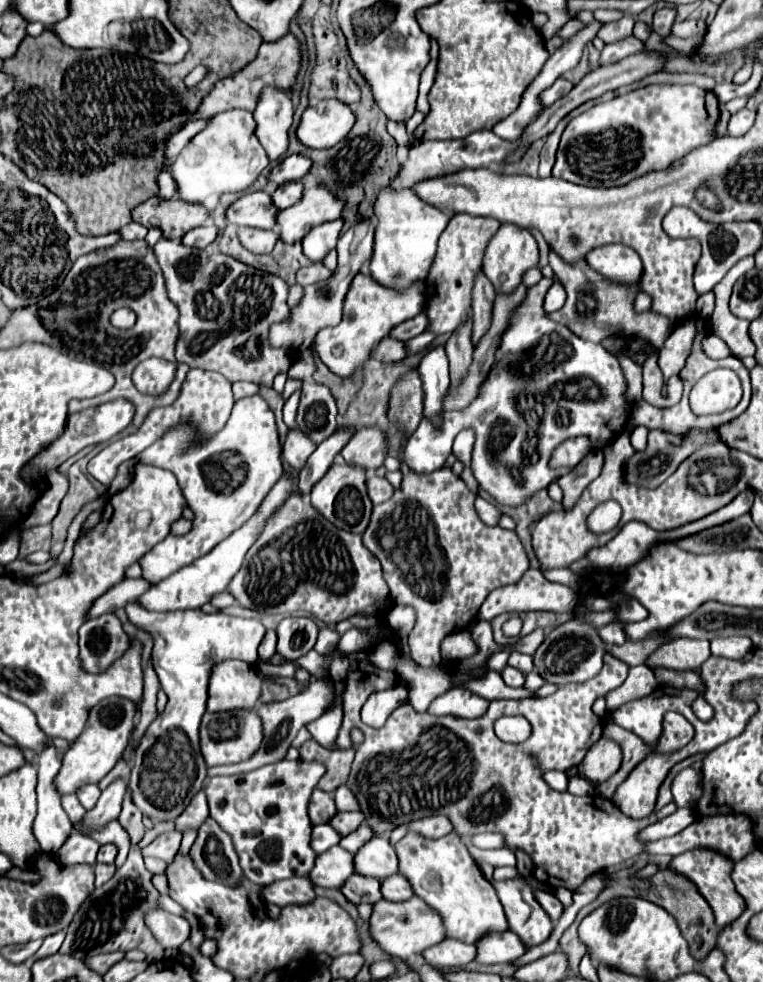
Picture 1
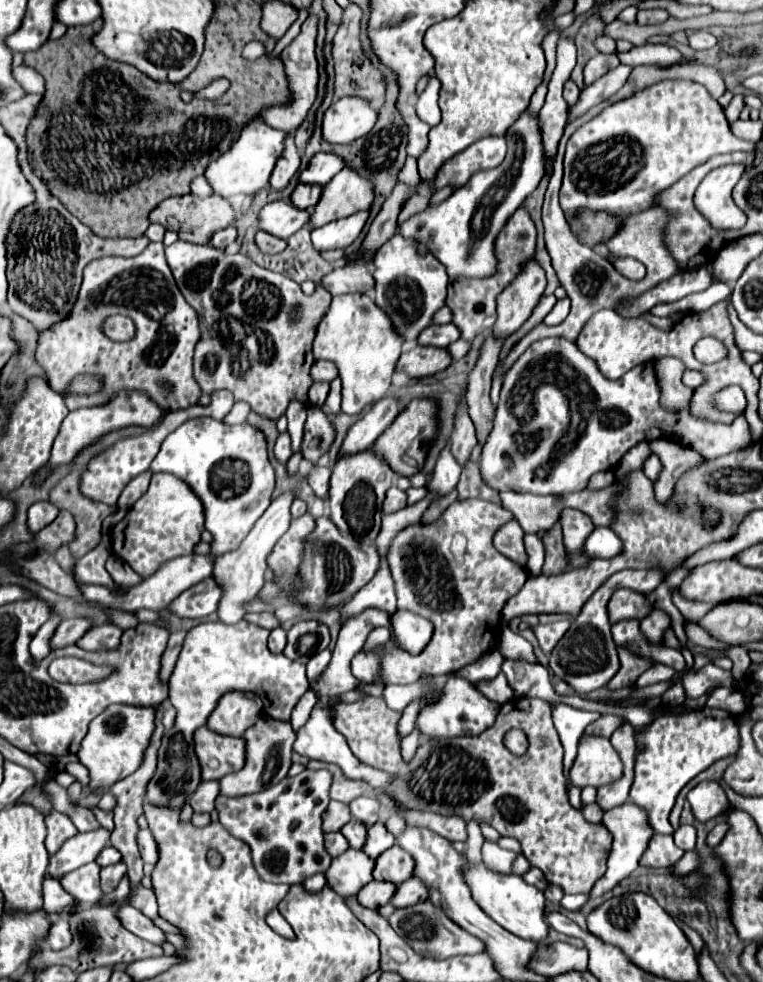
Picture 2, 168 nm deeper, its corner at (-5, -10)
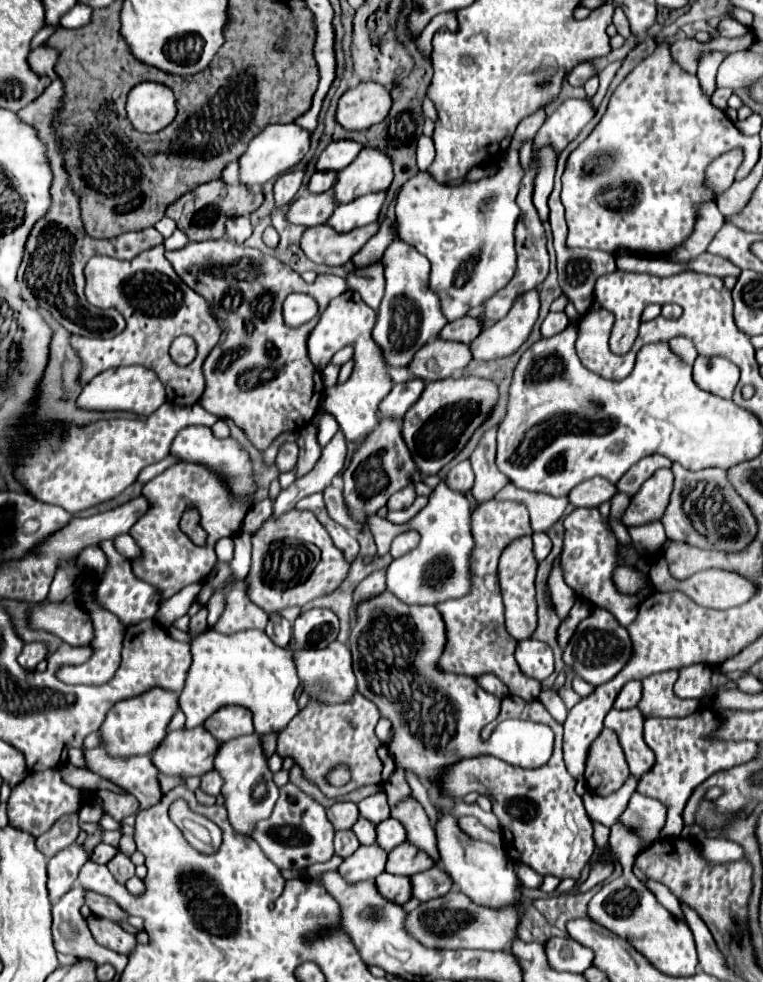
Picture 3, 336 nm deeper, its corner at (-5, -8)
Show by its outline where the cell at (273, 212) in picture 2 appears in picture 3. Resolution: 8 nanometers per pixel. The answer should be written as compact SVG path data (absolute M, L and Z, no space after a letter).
M332 191L330 193L304 193L300 195L288 209L286 219L292 225L302 225L302 227L314 227L326 223L326 217L336 209Z

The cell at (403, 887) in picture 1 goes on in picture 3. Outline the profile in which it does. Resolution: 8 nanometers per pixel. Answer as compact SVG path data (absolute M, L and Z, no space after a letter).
M438 867L416 873L414 877L410 877L410 881L412 881L412 897L418 901L430 901L434 897L442 897L452 887L452 879Z

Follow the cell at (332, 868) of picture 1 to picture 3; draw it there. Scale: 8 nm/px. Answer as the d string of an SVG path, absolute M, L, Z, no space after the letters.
M376 843L370 847L362 847L354 851L350 857L342 861L338 867L338 873L348 881L348 883L360 883L360 881L372 881L384 871L388 853L382 851Z

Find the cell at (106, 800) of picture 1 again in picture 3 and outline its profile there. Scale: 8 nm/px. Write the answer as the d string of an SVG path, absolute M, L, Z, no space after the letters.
M72 843L66 849L60 849L48 861L48 893L50 901L56 903L64 893L68 893L78 877L82 865L90 859L90 853L82 843Z

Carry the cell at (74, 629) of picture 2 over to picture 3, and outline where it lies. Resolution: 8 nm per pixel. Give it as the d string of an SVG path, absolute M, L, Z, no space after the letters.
M34 641L34 643L28 643L24 649L22 649L22 653L20 653L20 657L18 657L18 663L22 663L26 669L36 669L36 665L42 661L42 659L46 659L46 655L48 655L48 643L40 643L40 641Z

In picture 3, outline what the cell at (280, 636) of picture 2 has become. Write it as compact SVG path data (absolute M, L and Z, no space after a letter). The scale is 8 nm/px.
M270 615L268 619L268 625L266 625L266 635L278 645L278 647L286 647L290 637L292 637L292 625L290 621L286 621L284 617L280 615Z

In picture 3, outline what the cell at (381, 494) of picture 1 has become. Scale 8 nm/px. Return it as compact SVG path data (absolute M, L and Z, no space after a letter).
M408 485L400 491L396 491L390 499L388 499L388 511L396 511L396 509L406 509L406 505L412 505L416 493L414 493L414 485Z

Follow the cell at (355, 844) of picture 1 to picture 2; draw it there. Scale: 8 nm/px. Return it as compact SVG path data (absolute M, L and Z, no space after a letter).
M378 821L368 829L368 841L364 845L364 851L372 859L376 859L380 853L390 849L394 843L396 843L396 837L386 829L386 825L382 821Z

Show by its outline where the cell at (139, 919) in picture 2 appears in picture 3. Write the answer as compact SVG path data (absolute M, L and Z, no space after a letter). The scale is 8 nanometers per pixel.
M86 893L86 905L90 907L90 911L96 915L96 917L102 917L102 919L110 919L114 923L118 921L128 921L128 913L112 899L104 897L104 895L98 895L98 893Z

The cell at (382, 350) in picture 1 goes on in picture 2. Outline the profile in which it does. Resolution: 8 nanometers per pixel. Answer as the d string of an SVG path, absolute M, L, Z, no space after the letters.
M414 347L408 353L402 353L396 371L408 373L410 377L418 379L418 377L434 377L436 373L448 369L452 363L452 357L446 349L438 349L438 347Z

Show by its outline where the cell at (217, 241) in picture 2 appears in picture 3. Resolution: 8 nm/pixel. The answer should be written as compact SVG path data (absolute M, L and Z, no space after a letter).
M234 217L234 219L228 219L226 221L226 237L230 241L242 243L250 235L252 235L252 225L250 225L250 219L248 217Z

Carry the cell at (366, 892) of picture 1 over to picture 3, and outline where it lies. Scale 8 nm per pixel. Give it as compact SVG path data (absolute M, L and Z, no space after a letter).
M382 873L374 879L374 883L376 883L378 893L396 905L402 905L410 899L410 879L406 877Z

